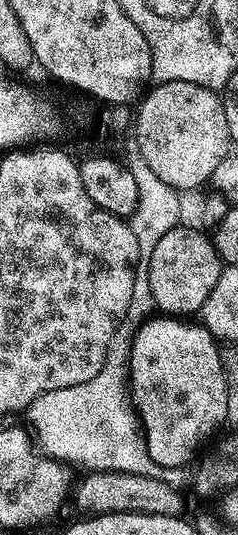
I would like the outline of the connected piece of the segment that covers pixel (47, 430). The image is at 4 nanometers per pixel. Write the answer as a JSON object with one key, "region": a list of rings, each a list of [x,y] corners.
{"region":[[[140,256],[134,268],[135,278],[128,309],[113,331],[101,371],[97,371],[93,379],[85,379],[85,383],[61,387],[57,391],[45,391],[45,395],[33,399],[27,406],[25,416],[31,420],[30,428],[38,448],[55,461],[70,463],[72,466],[84,465],[87,471],[166,478],[169,471],[165,466],[153,463],[149,455],[147,440],[143,437],[129,392],[133,339],[140,327],[156,312],[153,291],[149,291],[149,256]]]}

